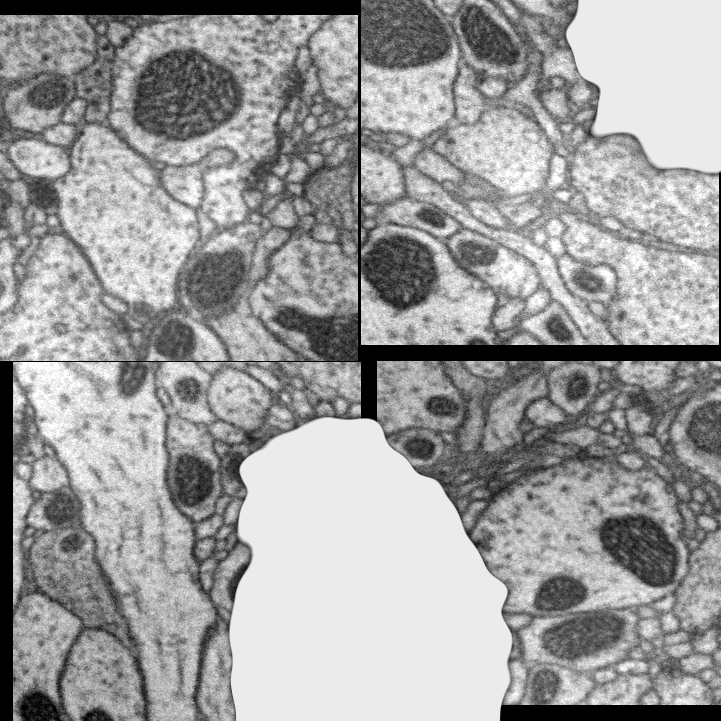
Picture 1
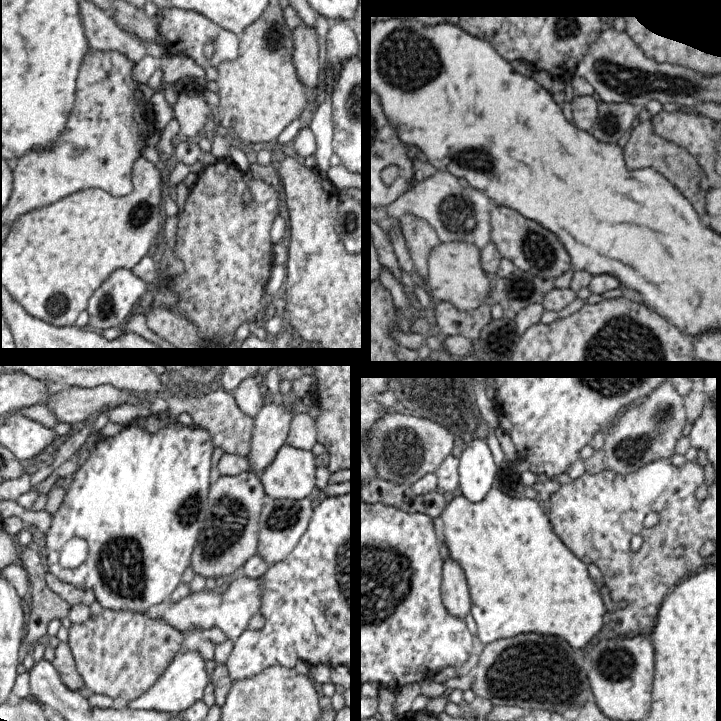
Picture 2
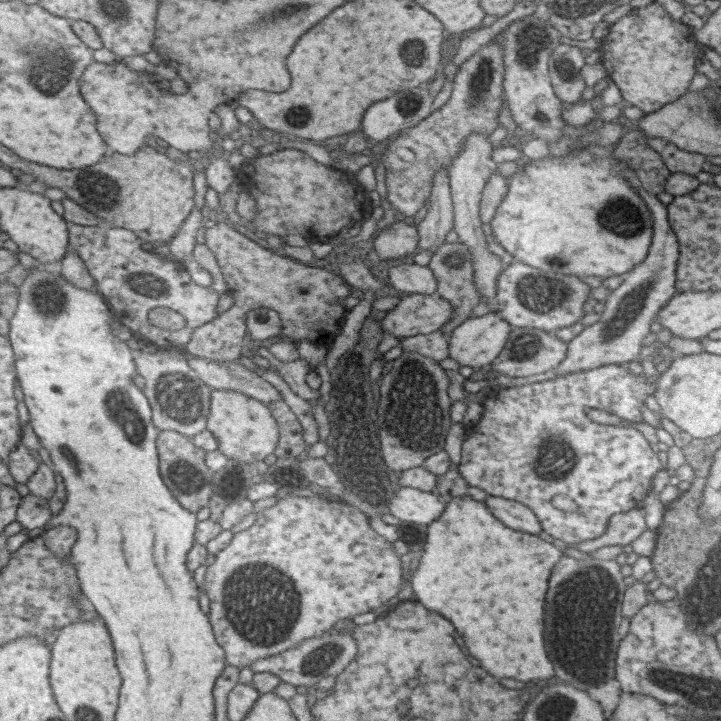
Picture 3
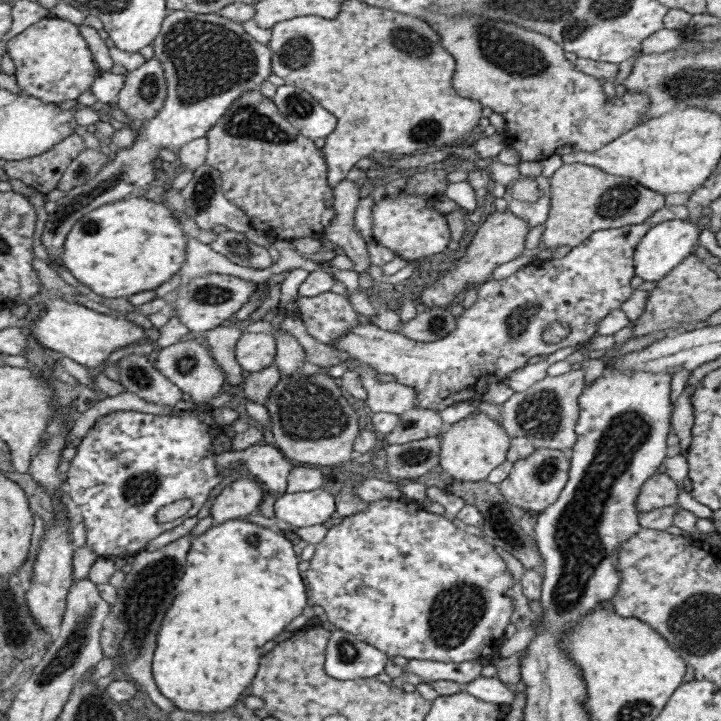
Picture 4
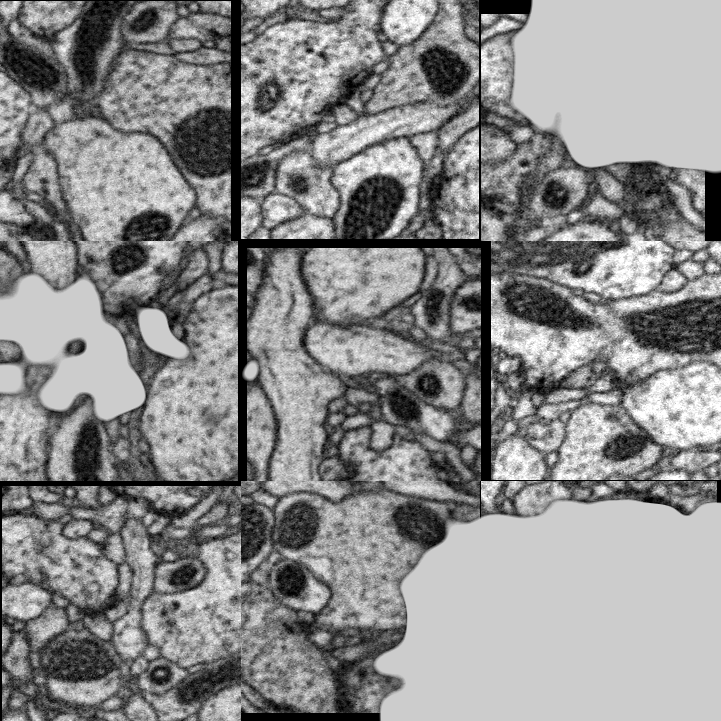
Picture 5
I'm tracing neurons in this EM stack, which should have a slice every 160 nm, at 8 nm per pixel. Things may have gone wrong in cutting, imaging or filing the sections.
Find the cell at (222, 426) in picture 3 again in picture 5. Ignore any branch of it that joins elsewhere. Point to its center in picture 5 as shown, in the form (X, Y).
(231, 711)

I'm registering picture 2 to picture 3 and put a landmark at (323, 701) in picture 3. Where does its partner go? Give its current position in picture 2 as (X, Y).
(690, 451)

